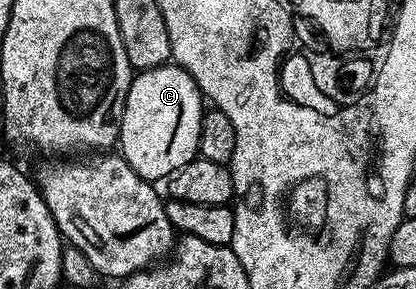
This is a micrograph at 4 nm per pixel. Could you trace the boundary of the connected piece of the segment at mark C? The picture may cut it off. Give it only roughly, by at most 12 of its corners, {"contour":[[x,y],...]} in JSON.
{"contour":[[183,67],[138,72],[118,150],[166,180],[199,155],[205,96]]}

